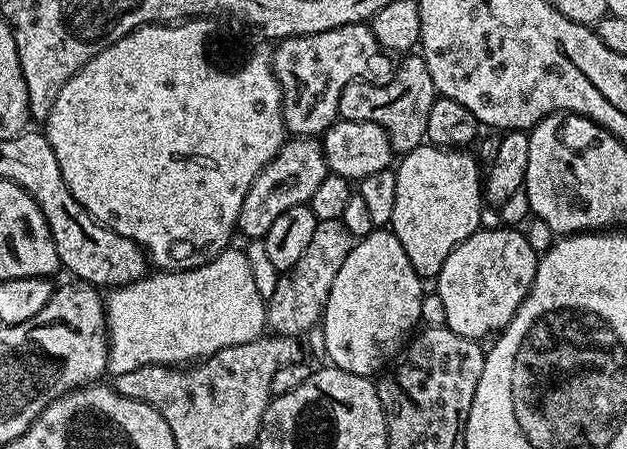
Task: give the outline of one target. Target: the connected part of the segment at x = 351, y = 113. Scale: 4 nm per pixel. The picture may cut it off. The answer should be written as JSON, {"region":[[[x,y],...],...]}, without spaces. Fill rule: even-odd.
{"region":[[[410,53],[395,70],[392,81],[387,83],[363,83],[361,81],[348,85],[344,93],[340,93],[338,114],[348,121],[372,121],[380,125],[388,133],[390,144],[395,152],[405,153],[423,146],[428,129],[428,113],[432,113],[432,105],[436,92],[432,85],[432,73],[428,73],[428,65],[421,54]]]}

